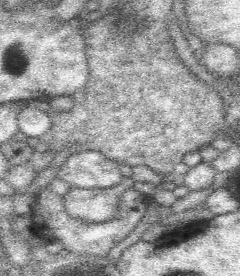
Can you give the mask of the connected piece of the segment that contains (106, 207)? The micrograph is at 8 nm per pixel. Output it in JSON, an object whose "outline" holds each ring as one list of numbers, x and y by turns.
{"outline":[[121,177,116,186,106,189,72,187,63,197,65,210,71,218,102,223,116,215,118,199,126,189,135,186,131,177]]}

